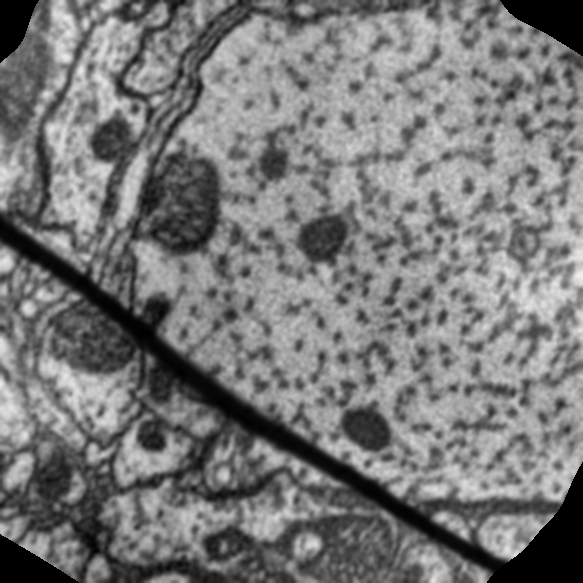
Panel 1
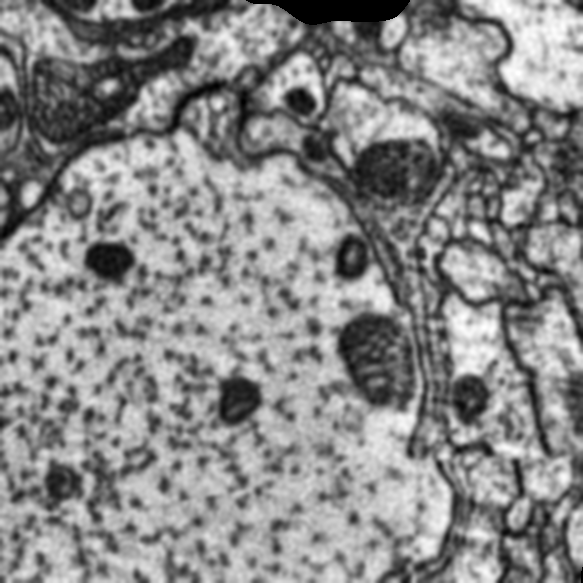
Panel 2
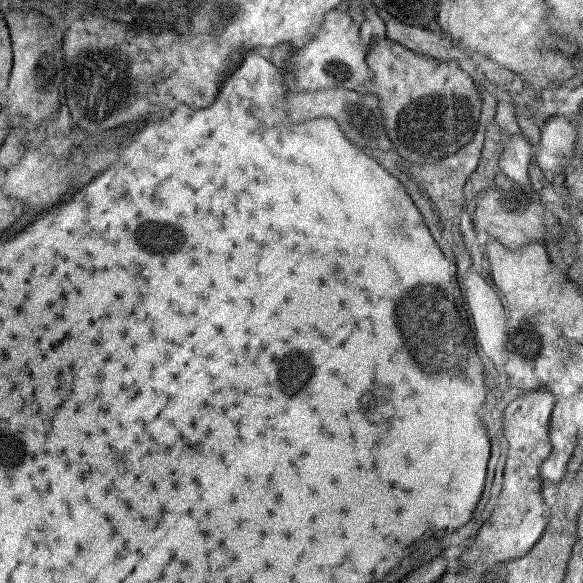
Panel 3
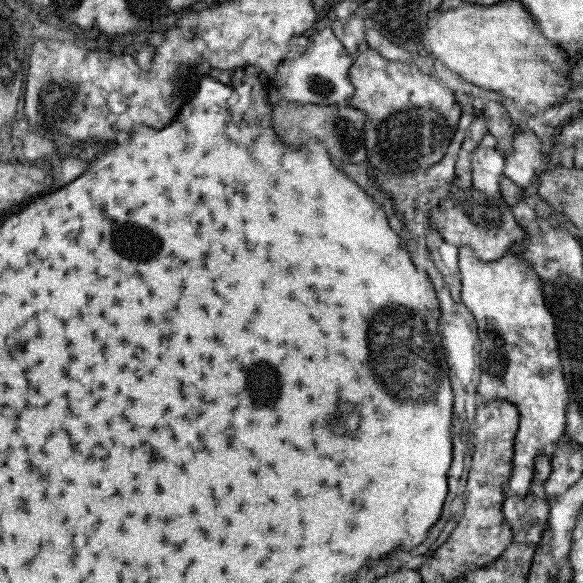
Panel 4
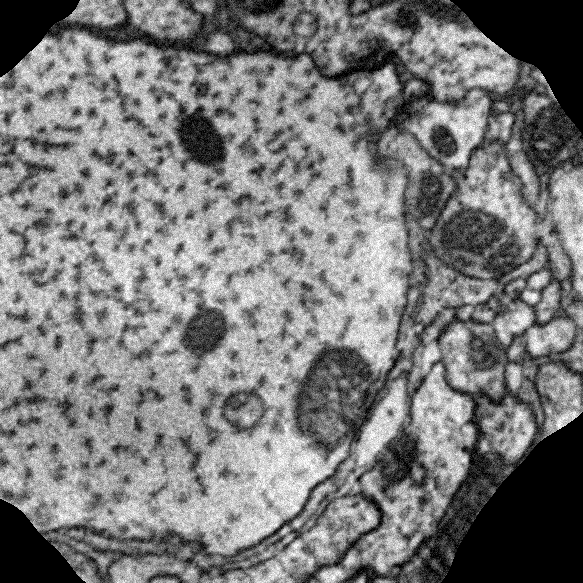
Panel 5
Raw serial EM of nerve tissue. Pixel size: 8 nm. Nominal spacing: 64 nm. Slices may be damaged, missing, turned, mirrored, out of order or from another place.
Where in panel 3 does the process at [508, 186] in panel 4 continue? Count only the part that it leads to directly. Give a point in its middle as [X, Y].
[537, 176]

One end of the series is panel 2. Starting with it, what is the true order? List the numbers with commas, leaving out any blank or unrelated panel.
2, 1, 3, 5, 4

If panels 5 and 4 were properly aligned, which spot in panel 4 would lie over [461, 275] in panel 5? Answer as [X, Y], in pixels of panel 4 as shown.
[419, 174]

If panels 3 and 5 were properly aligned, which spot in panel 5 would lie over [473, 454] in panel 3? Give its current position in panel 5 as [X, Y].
[278, 510]

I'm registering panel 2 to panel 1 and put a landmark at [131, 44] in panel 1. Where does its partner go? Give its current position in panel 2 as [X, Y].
[528, 479]

